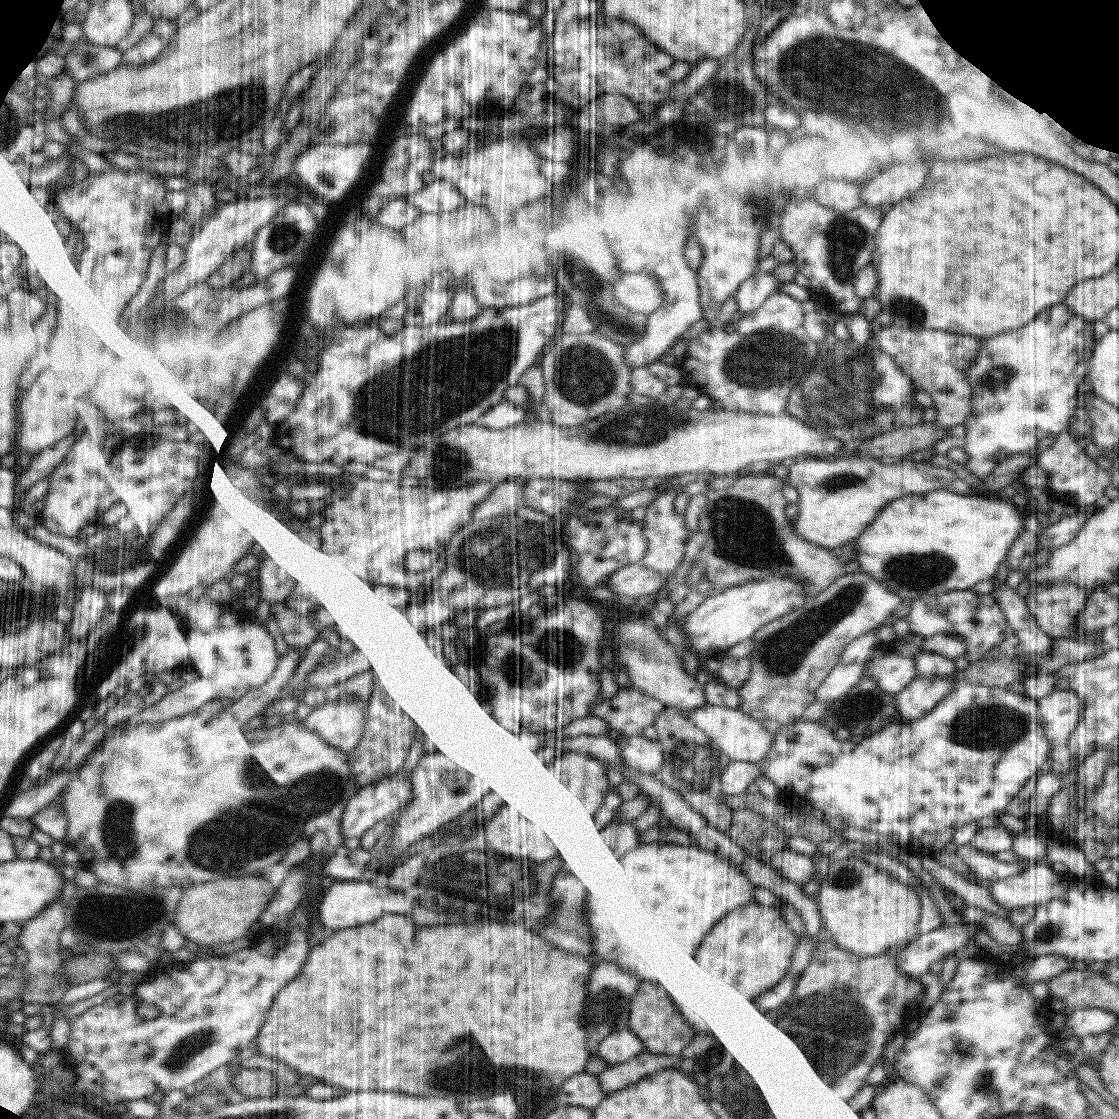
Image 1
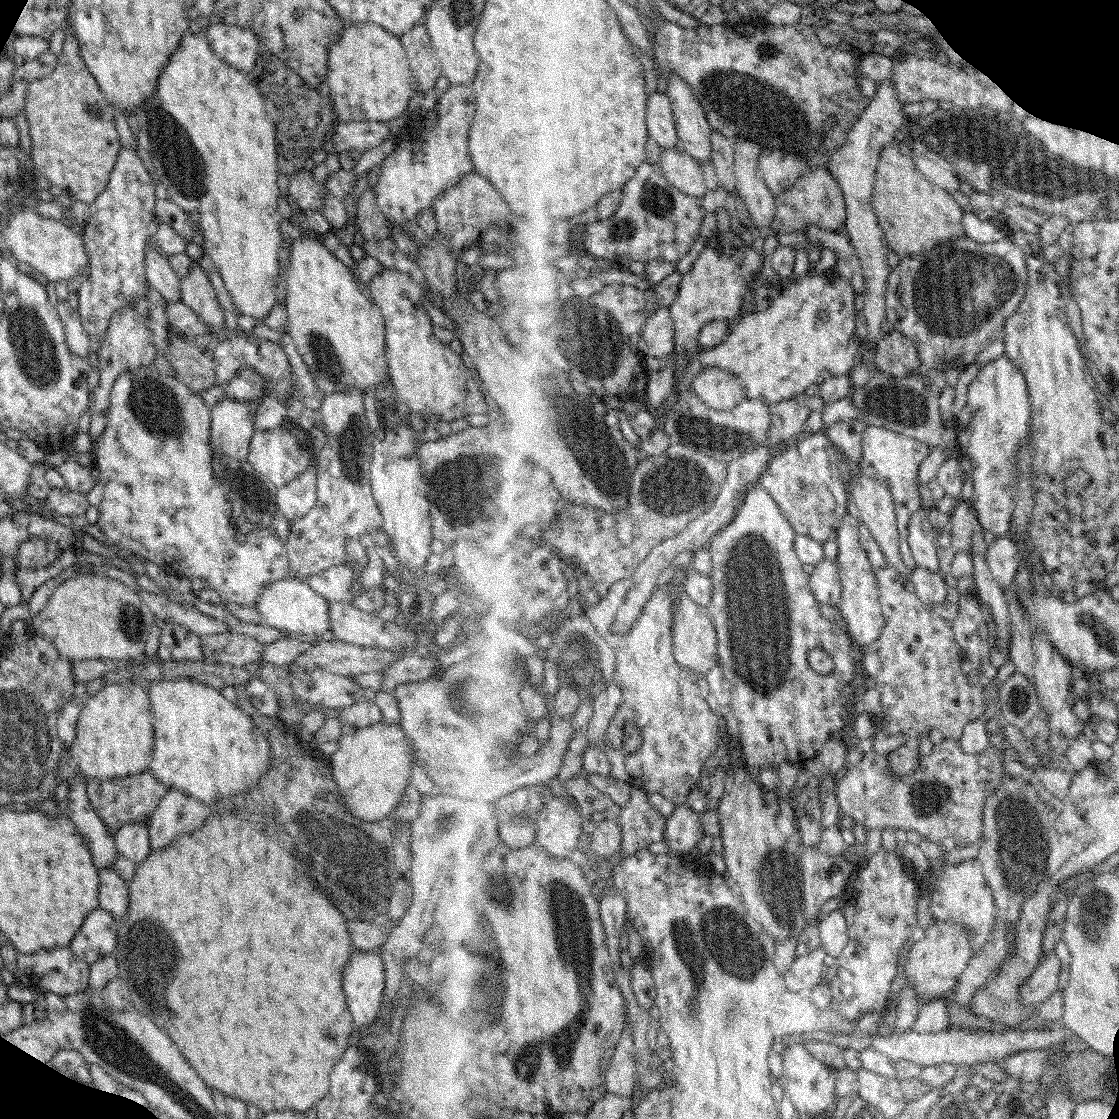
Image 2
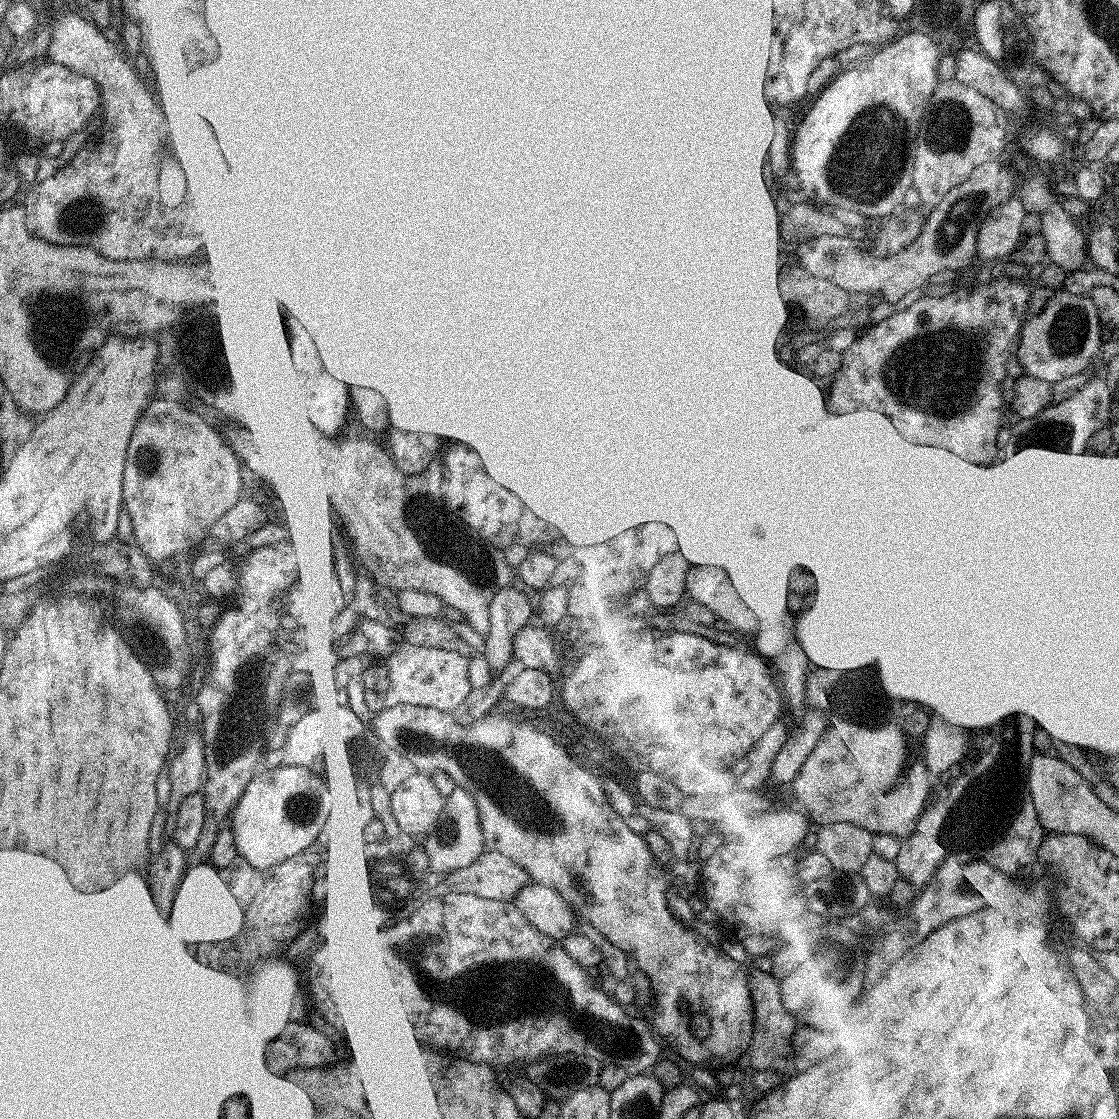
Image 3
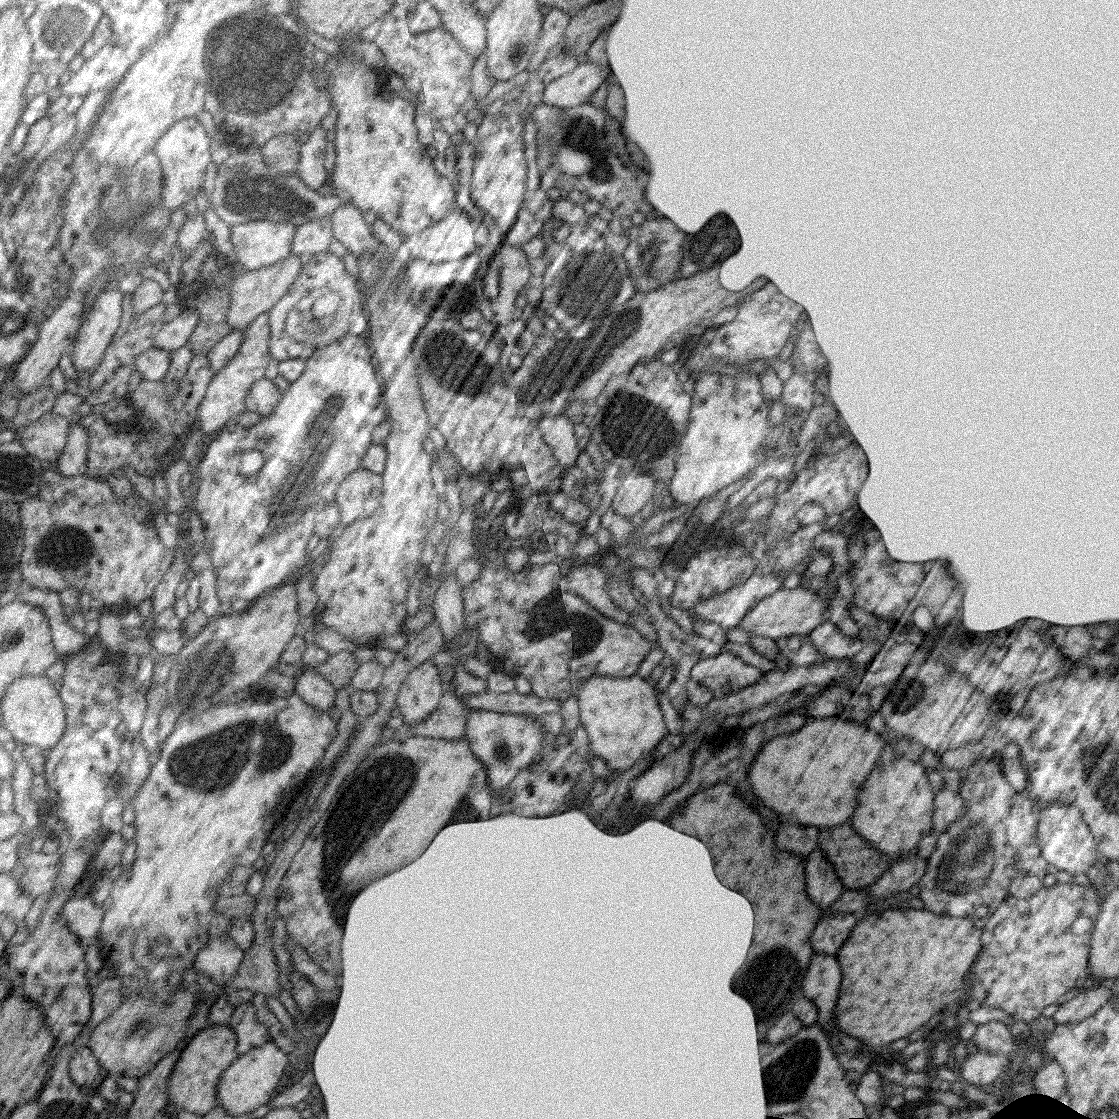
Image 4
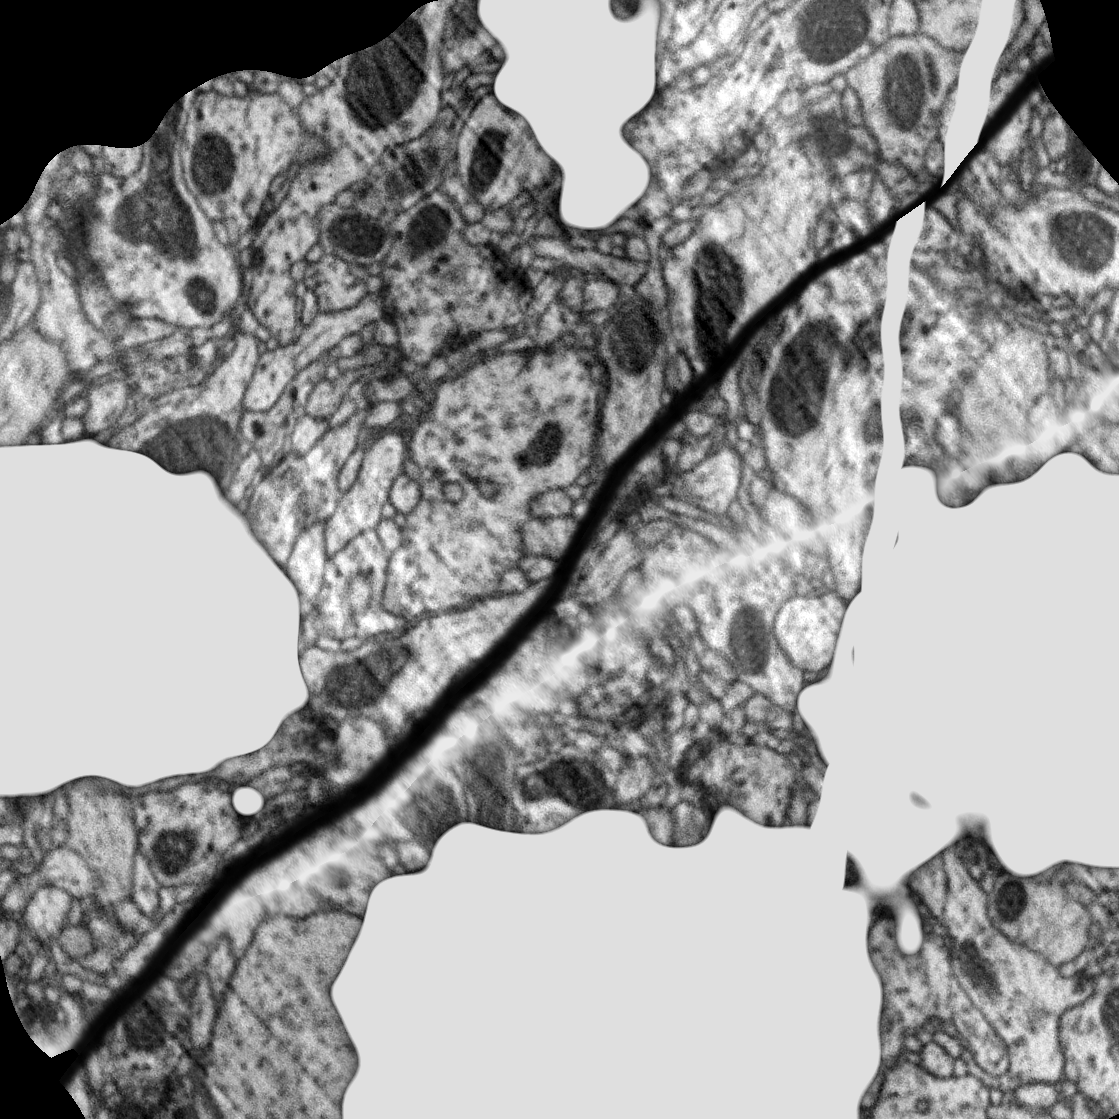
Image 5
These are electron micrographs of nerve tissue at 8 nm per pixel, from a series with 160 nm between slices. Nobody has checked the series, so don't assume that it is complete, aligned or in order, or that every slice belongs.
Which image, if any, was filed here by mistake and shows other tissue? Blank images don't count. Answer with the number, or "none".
3

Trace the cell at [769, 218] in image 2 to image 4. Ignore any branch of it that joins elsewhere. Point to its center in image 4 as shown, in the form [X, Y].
[511, 31]

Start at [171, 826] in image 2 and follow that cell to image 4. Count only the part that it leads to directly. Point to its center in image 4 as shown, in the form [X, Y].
[800, 840]

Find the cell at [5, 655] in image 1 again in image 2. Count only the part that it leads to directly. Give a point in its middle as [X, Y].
[806, 1081]

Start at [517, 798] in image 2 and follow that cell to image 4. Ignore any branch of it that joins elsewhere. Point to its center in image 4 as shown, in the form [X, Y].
[448, 723]

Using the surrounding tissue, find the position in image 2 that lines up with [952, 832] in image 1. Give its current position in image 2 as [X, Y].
[104, 508]

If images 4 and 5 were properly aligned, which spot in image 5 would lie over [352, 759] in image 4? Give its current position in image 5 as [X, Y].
[756, 377]

